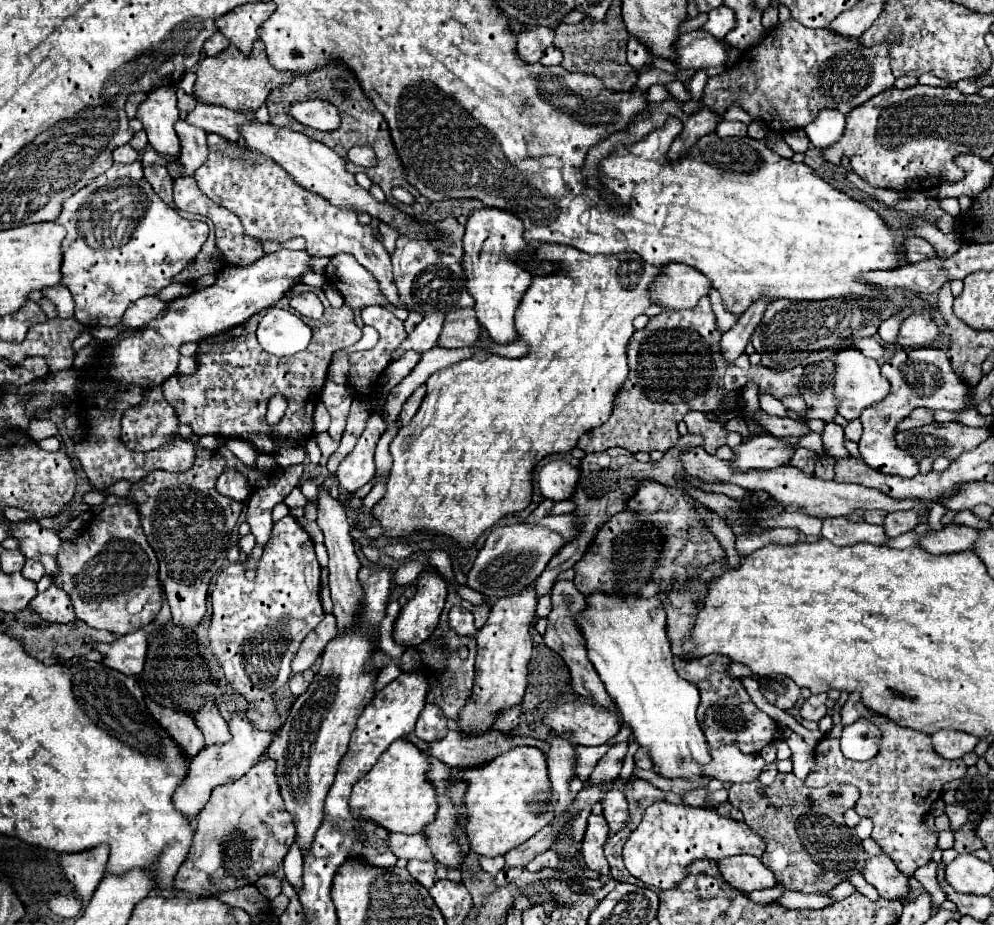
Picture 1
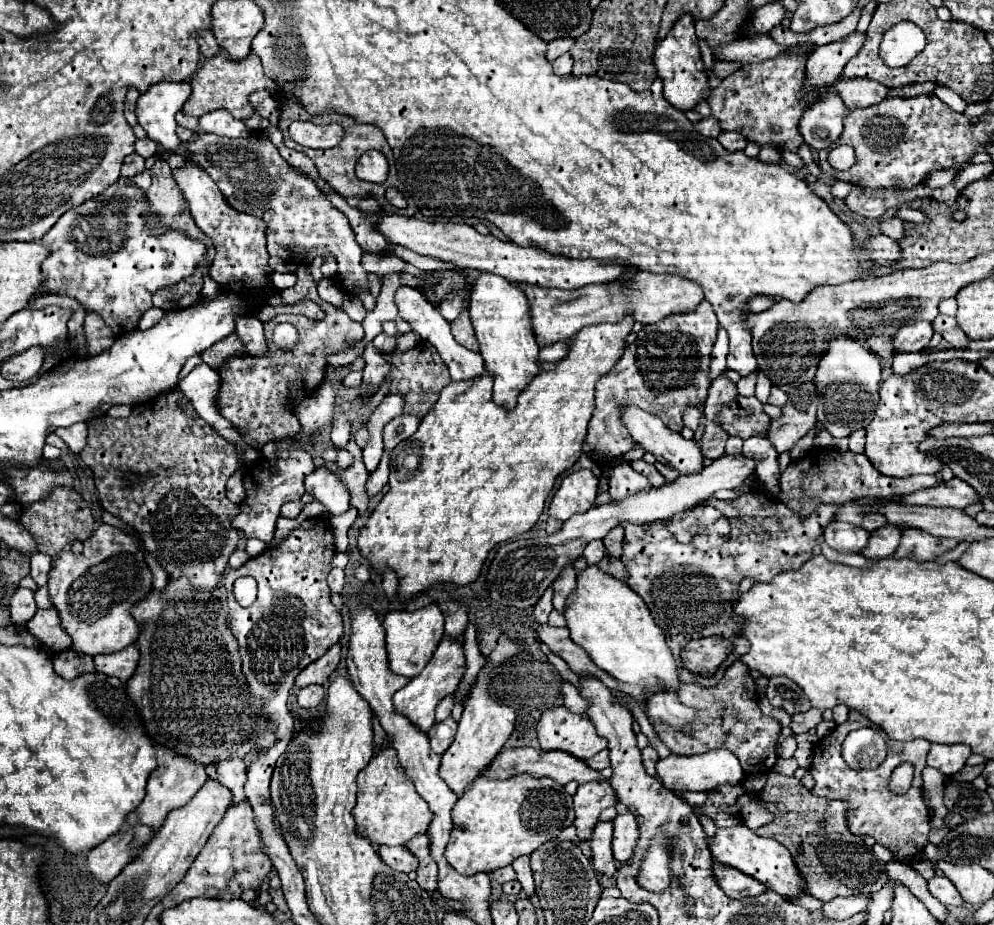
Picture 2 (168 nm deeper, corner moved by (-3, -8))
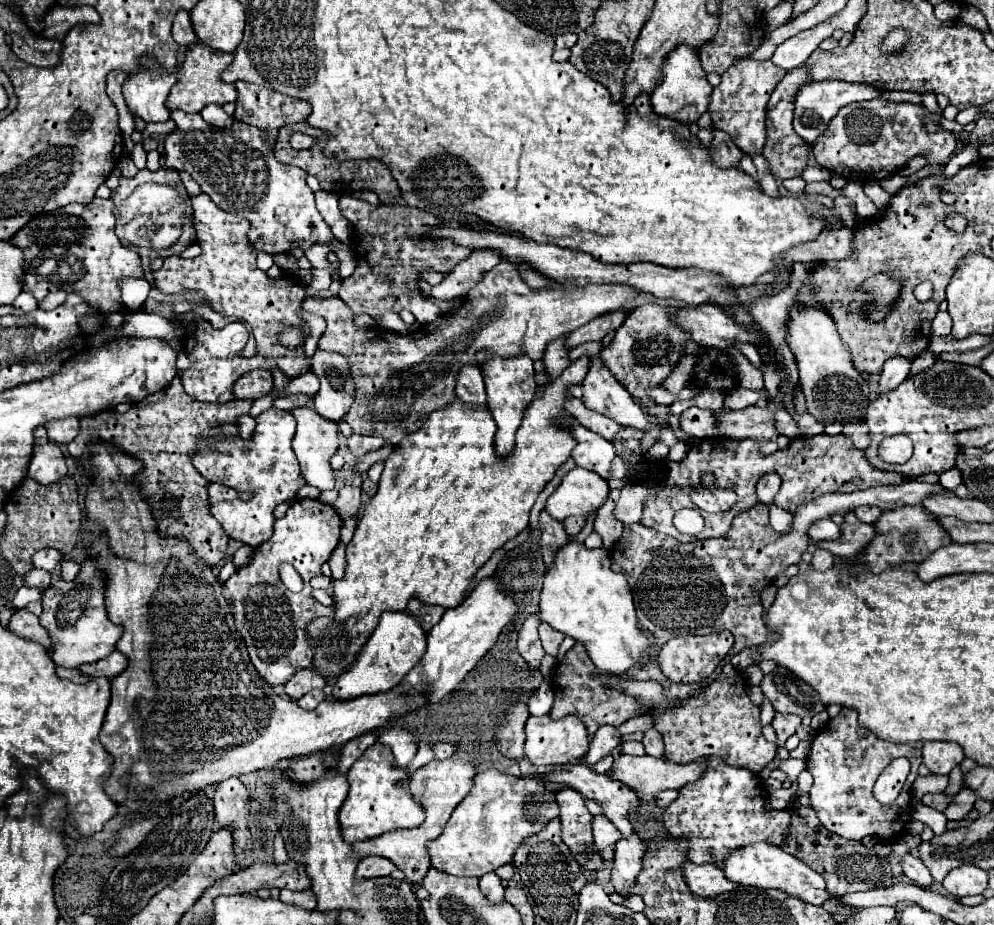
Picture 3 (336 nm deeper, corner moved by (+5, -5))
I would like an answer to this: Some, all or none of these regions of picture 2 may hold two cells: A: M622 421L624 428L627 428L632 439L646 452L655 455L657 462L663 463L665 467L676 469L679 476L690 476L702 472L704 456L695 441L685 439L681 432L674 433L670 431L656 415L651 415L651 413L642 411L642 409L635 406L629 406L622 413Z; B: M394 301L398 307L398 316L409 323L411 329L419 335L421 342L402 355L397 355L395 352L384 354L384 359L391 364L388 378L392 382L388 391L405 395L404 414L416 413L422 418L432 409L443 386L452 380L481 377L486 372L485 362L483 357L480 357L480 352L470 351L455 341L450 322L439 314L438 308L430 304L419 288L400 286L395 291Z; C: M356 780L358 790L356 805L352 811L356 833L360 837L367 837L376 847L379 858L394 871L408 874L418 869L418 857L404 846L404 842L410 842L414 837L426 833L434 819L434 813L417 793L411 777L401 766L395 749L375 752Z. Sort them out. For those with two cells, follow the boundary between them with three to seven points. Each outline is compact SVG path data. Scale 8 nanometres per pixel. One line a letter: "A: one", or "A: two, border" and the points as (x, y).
A: one
B: two, border (421, 341), (424, 339), (435, 350), (448, 368), (448, 373), (452, 379)
C: two, border (403, 845), (383, 844), (376, 847)

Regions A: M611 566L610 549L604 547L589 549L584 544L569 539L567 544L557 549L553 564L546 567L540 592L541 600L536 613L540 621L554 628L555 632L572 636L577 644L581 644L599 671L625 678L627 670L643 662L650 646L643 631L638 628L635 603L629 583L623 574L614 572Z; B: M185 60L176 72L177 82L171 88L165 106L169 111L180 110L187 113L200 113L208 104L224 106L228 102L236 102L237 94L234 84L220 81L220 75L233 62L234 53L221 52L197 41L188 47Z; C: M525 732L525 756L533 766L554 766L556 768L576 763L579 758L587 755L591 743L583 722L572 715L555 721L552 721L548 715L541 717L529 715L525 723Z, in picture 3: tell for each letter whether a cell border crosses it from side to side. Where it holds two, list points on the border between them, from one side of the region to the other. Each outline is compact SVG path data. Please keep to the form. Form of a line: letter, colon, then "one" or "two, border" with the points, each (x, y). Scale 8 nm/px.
A: one
B: one
C: one

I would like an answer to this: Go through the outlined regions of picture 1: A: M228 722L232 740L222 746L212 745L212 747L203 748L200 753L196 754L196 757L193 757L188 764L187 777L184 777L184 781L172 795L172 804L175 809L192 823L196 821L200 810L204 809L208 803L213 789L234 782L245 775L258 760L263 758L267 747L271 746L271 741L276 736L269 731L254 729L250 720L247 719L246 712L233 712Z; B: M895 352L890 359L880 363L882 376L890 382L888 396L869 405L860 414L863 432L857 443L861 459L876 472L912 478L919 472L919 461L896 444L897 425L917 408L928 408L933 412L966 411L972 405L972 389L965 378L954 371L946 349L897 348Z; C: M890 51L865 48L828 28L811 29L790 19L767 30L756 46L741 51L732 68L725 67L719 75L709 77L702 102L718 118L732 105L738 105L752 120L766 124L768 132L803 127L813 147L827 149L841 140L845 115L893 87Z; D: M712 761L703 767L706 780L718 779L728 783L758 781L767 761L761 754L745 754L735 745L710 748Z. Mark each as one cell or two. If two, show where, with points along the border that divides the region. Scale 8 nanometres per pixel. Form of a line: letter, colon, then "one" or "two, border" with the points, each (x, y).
A: one
B: one
C: two, border (844, 116), (835, 108), (827, 107), (803, 127)
D: one

